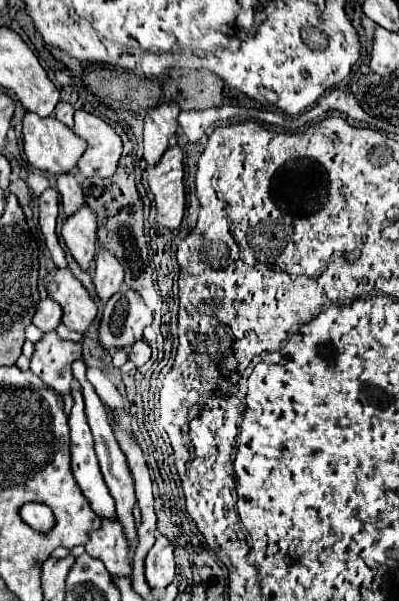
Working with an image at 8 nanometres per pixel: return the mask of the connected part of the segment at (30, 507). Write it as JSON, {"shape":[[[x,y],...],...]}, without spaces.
{"shape":[[[28,502],[20,508],[20,518],[34,530],[38,532],[46,532],[52,526],[50,520],[50,508],[46,504],[38,504],[38,502]]]}

